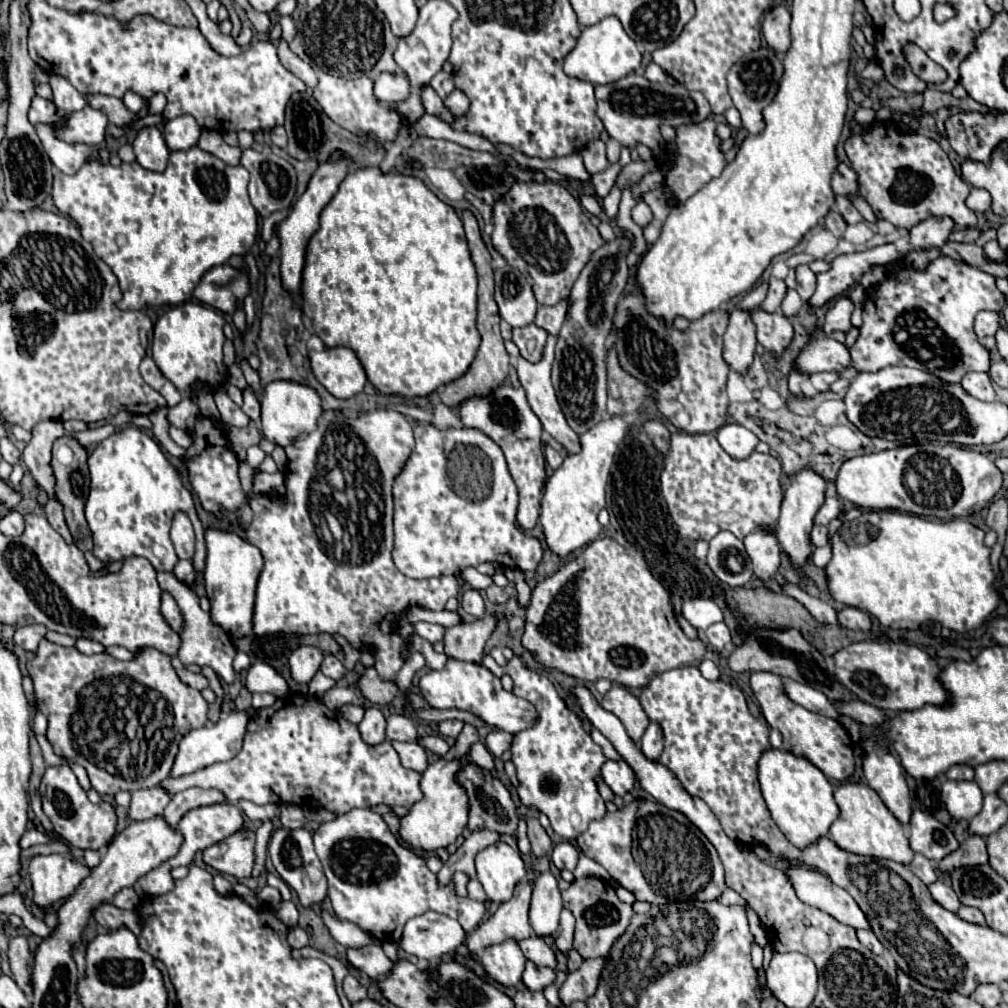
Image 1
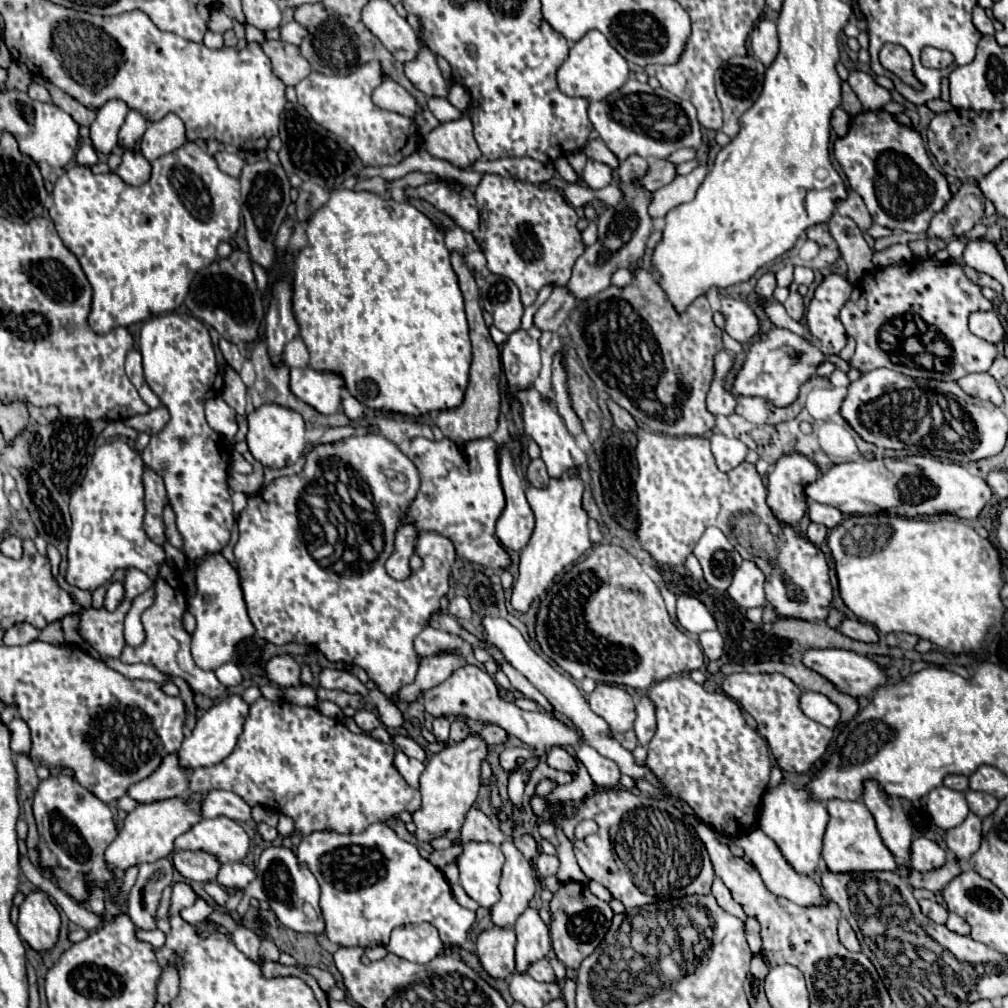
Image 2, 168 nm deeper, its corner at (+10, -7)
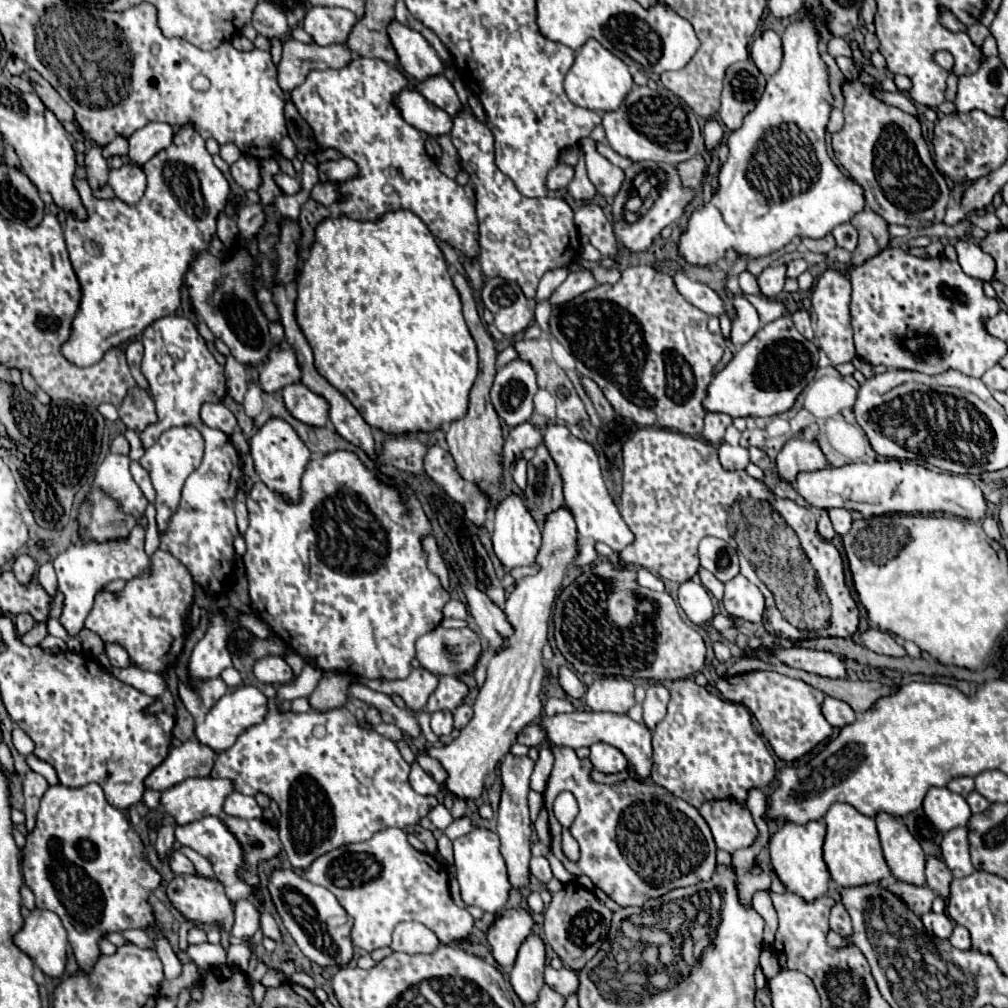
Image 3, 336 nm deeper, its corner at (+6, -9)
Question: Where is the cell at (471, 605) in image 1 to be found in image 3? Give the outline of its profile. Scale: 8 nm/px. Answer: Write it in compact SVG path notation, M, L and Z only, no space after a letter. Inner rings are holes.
M450 599L444 605L444 617L454 617L454 619L466 619L468 617L468 609L460 599Z

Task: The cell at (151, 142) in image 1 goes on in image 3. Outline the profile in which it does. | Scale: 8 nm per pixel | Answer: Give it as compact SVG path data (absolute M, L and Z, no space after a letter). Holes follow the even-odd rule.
M126 163L120 169L110 169L108 185L114 189L116 197L134 205L140 201L146 189L146 175L144 169L136 163Z

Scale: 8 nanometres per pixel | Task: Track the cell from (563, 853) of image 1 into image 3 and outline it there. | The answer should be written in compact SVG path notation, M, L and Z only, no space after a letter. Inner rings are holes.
M532 857L530 861L530 873L540 879L542 883L548 883L552 879L552 869L550 869L550 863L546 857Z

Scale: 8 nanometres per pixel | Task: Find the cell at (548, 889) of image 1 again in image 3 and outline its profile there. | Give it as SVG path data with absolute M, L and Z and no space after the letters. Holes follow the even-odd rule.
M532 933L520 947L518 951L518 959L514 963L514 969L510 973L510 983L516 991L516 995L520 997L520 1001L524 1005L530 1005L538 999L538 993L540 993L540 987L544 985L542 981L542 975L544 975L544 965L546 965L546 943L544 939L538 935L538 933Z

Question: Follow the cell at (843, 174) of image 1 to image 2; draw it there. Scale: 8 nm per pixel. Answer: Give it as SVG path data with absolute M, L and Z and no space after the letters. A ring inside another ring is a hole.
M848 191L848 197L844 201L838 201L836 207L838 207L836 211L840 215L850 217L860 227L862 233L866 233L872 227L872 223L874 223L872 215L868 213L868 209L866 209L866 205L862 201L862 197L856 191Z

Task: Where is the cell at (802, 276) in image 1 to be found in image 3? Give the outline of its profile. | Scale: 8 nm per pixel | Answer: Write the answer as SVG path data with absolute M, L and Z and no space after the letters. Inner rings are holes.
M804 309L794 311L794 313L792 313L792 321L794 321L796 329L798 329L806 339L814 339L814 333L812 333L812 321L810 321L808 311L804 311Z

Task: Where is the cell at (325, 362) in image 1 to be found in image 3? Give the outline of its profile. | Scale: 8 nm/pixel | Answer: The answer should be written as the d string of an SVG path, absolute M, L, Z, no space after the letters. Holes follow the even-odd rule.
M292 383L282 389L284 403L288 411L302 423L324 427L328 423L328 403L324 403L322 395L308 391L304 383Z

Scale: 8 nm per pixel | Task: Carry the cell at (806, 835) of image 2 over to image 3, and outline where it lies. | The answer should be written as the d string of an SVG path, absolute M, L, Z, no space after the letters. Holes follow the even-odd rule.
M822 819L808 821L806 825L782 821L778 825L778 831L770 839L770 863L774 873L786 885L788 891L804 897L806 901L822 897L828 889L830 873L822 857L824 835L826 835L826 823Z

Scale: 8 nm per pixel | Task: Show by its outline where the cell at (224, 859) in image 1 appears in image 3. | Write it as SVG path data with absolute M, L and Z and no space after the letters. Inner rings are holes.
M174 851L168 859L168 865L172 867L172 871L176 875L196 875L196 869L194 869L192 861L182 851Z

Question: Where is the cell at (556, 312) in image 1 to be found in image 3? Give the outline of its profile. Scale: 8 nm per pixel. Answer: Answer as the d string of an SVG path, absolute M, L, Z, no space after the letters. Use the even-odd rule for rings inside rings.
M588 271L568 273L566 281L552 293L550 303L552 303L552 307L558 307L560 303L568 303L576 295L582 295L584 291L590 291L592 287L596 287L596 279Z

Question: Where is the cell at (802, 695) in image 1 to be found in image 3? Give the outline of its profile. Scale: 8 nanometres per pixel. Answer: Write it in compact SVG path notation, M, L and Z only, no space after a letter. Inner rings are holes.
M824 697L824 701L822 701L822 715L832 727L850 725L856 719L856 713L852 711L852 707L848 703L840 701L840 699L834 699L834 697Z

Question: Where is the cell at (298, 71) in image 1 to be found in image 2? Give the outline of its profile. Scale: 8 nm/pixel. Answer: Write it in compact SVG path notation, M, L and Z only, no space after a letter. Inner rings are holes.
M266 41L262 43L264 53L268 53L272 63L272 73L284 85L298 85L304 77L310 75L310 63L302 57L298 45L284 41Z

